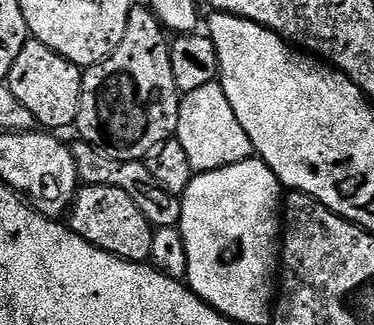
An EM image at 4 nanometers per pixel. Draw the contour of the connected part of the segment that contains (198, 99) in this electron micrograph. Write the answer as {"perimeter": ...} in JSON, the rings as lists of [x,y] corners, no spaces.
{"perimeter":[[[217,82],[204,85],[204,89],[192,89],[192,93],[181,96],[176,137],[180,145],[184,145],[184,153],[188,153],[188,161],[192,161],[192,169],[196,173],[236,165],[254,155],[254,146],[248,133],[244,133],[244,125],[236,121],[236,113],[232,105],[228,105],[228,97]]]}

